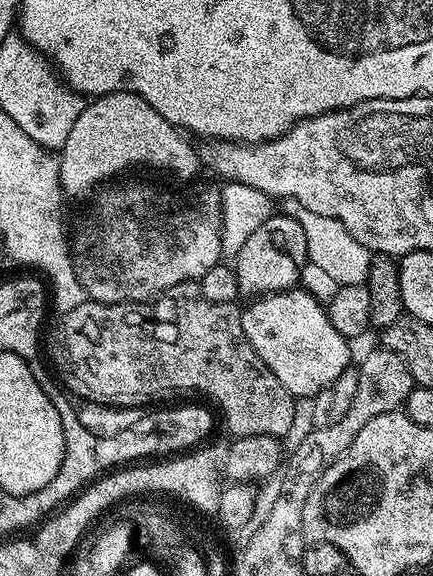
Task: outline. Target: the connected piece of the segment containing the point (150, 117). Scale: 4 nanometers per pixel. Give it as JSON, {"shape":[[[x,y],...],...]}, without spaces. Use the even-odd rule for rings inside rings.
{"shape":[[[114,91],[92,98],[57,155],[63,194],[90,196],[100,185],[122,176],[119,174],[130,167],[156,167],[159,171],[172,171],[179,179],[191,179],[201,168],[201,155],[190,141],[140,95]]]}

